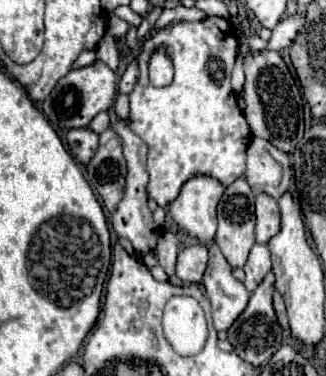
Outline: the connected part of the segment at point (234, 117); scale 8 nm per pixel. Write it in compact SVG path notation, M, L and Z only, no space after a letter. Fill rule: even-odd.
M215 16L205 18L201 22L169 24L163 30L159 30L157 34L153 34L149 40L145 40L145 44L141 48L141 54L139 54L141 78L139 78L135 90L129 94L131 112L129 112L127 124L149 146L147 194L161 208L167 208L181 192L181 186L193 176L199 176L199 174L211 176L211 178L219 180L223 186L229 186L245 174L245 152L249 146L251 130L249 130L249 124L247 124L243 112L237 106L237 96L231 88L231 70L235 64L237 50L239 50L239 40L235 36L233 26L229 24L229 20L215 18ZM161 46L167 48L171 54L175 54L175 80L171 86L155 88L149 84L147 66L149 66L151 54Z

